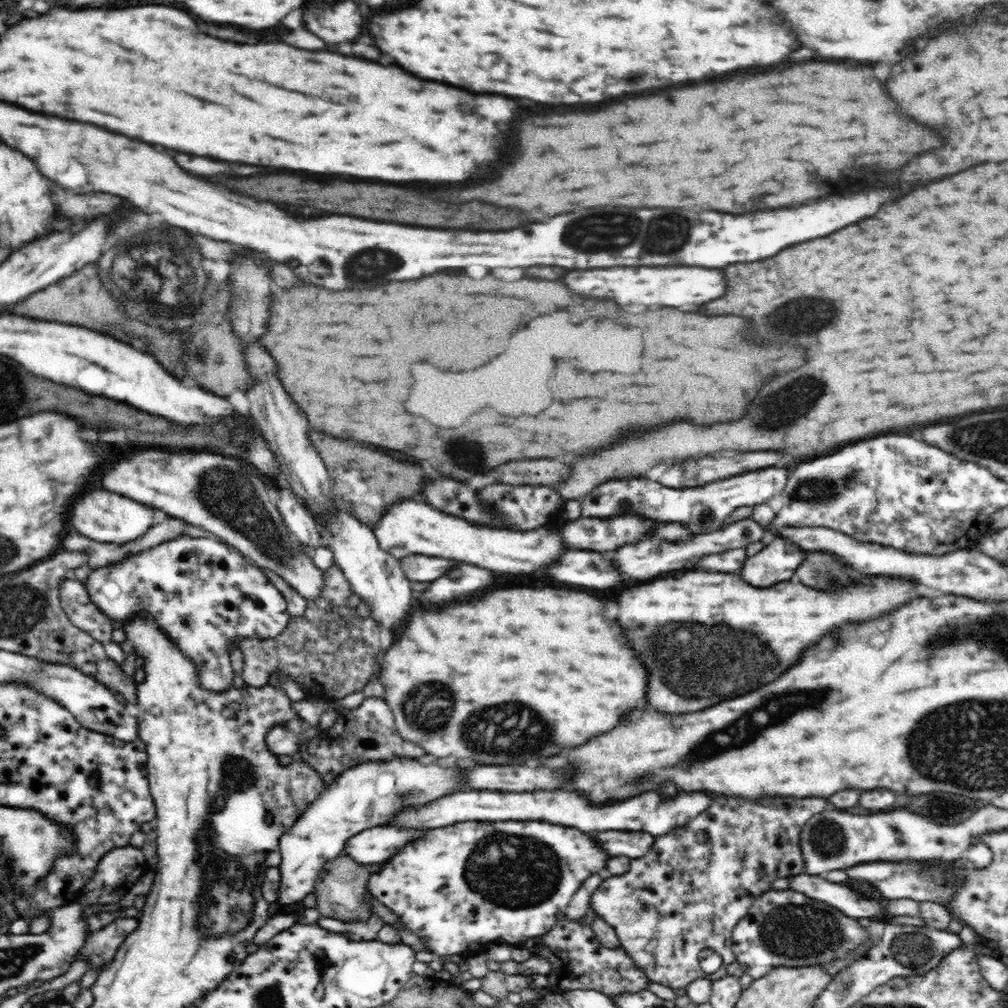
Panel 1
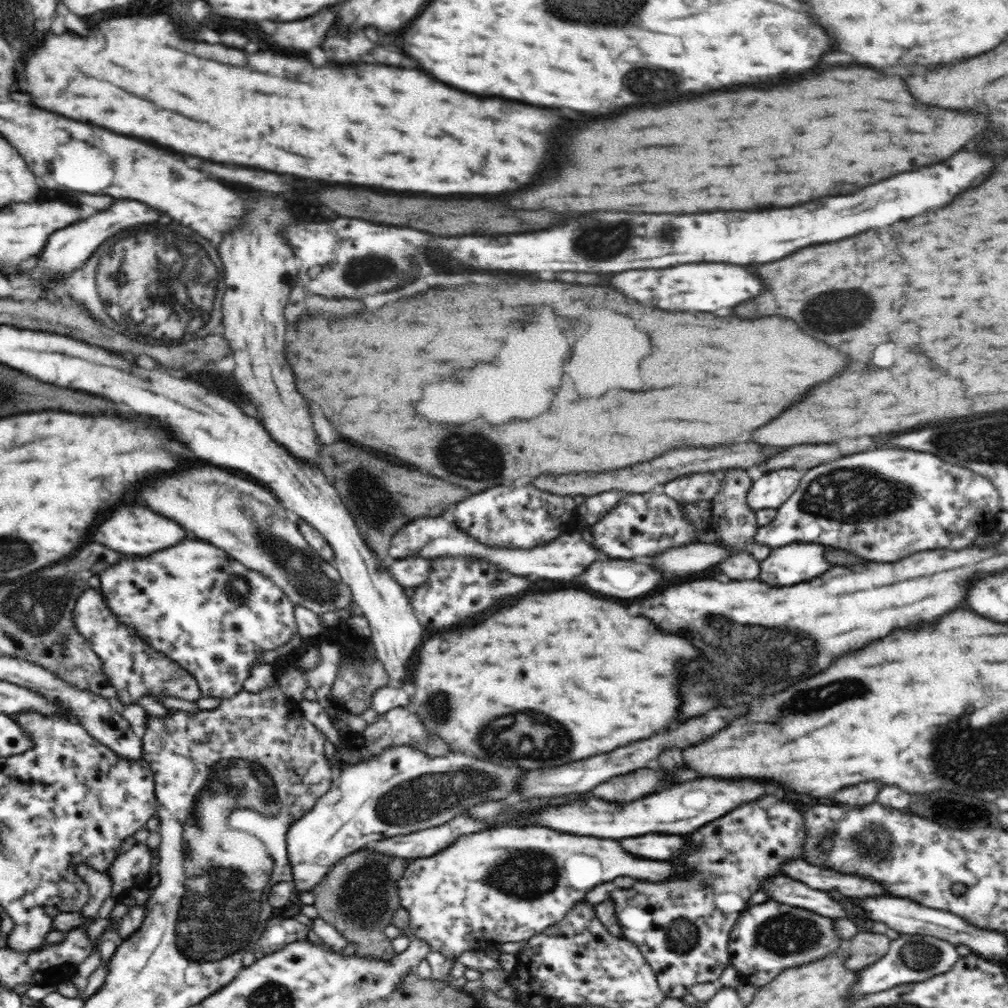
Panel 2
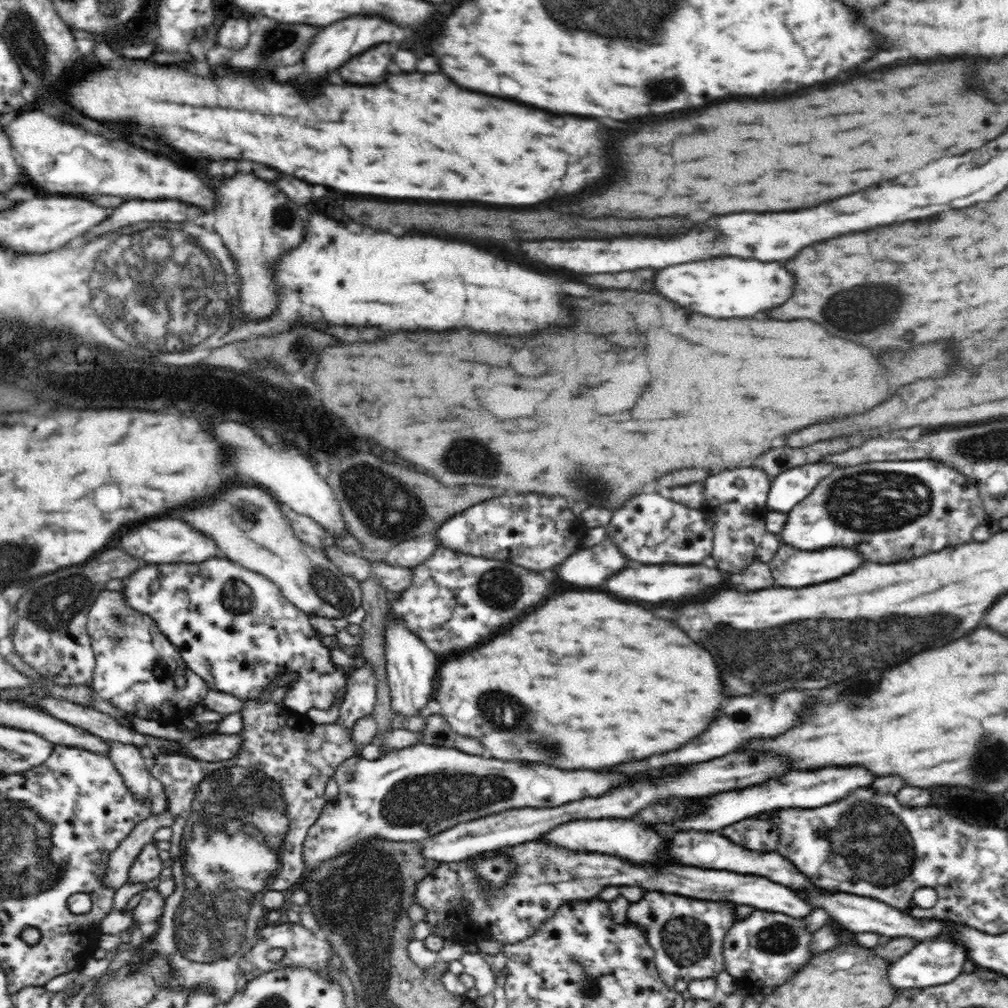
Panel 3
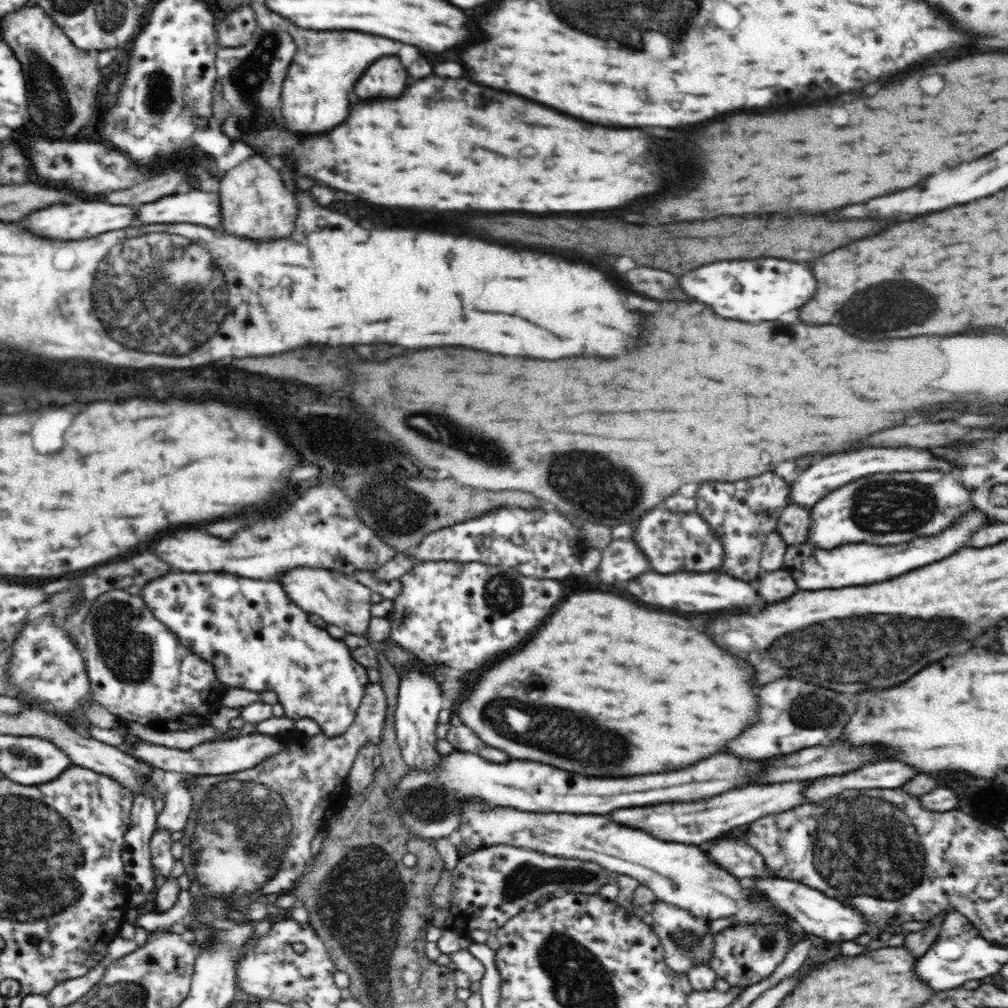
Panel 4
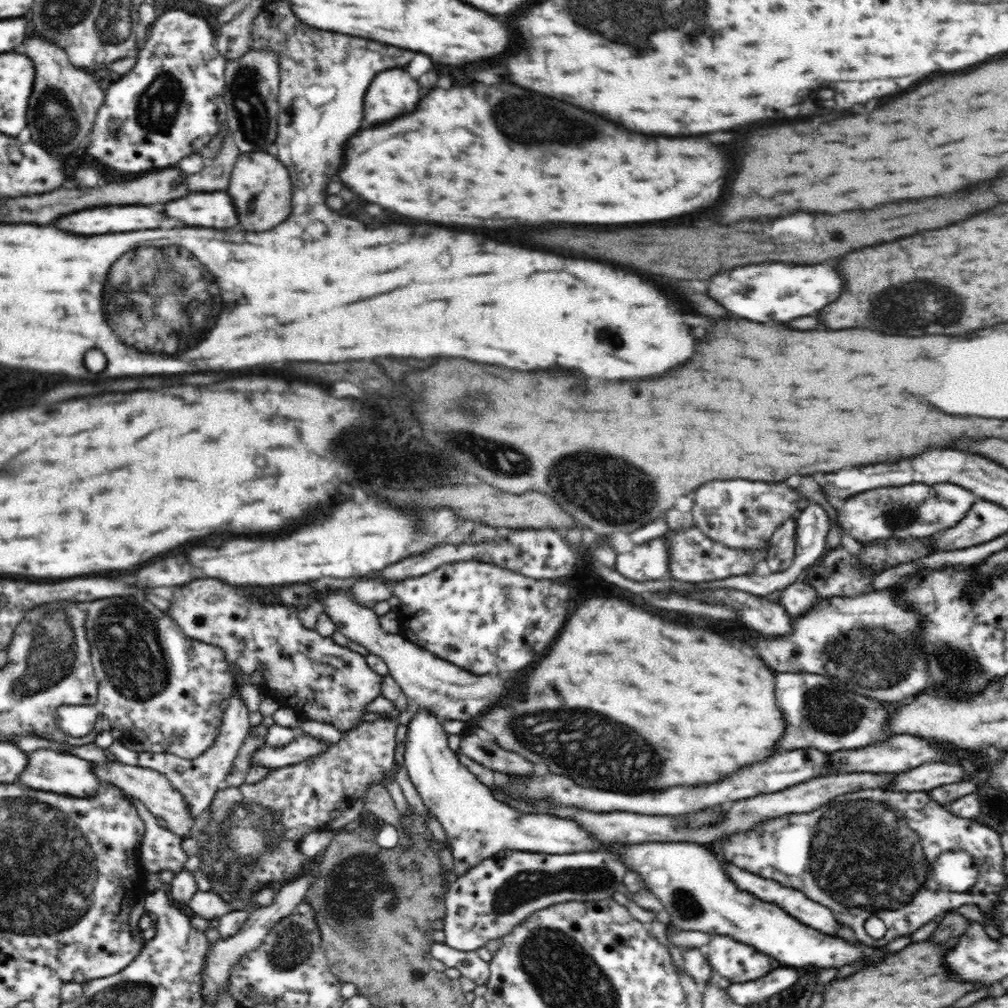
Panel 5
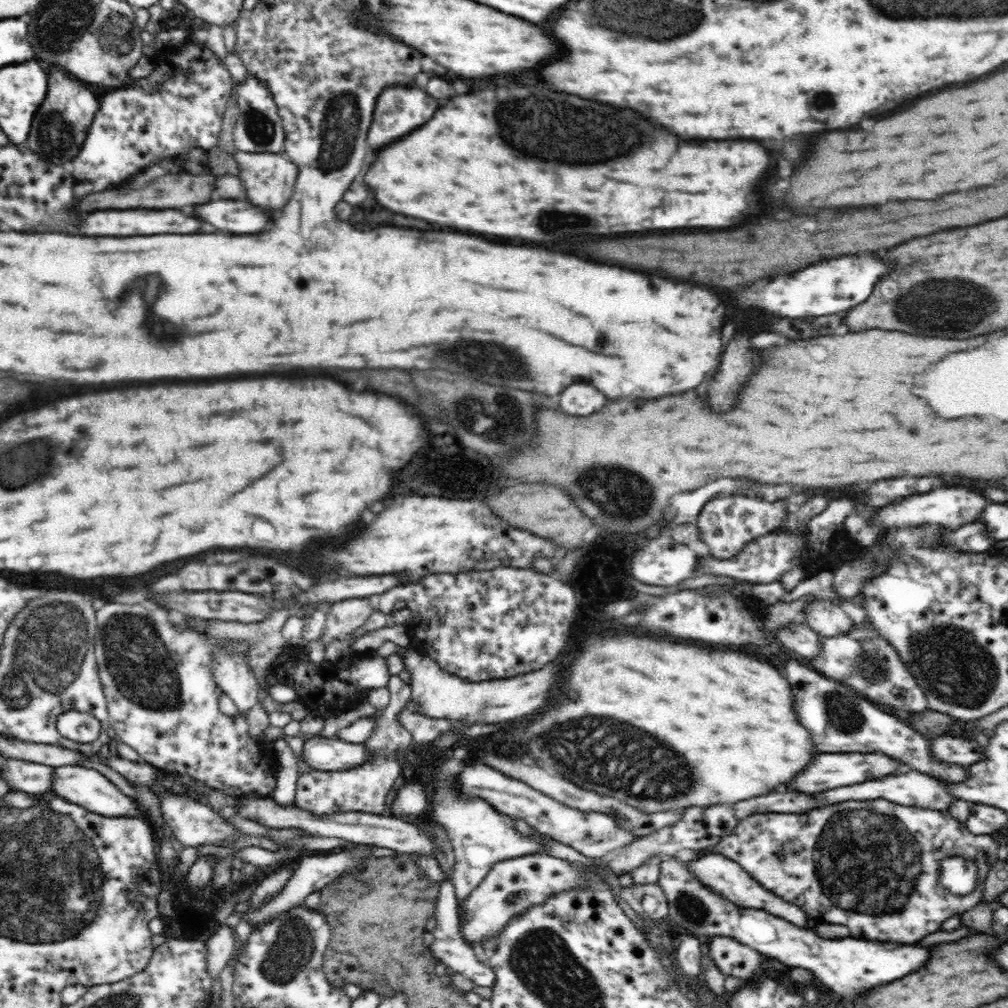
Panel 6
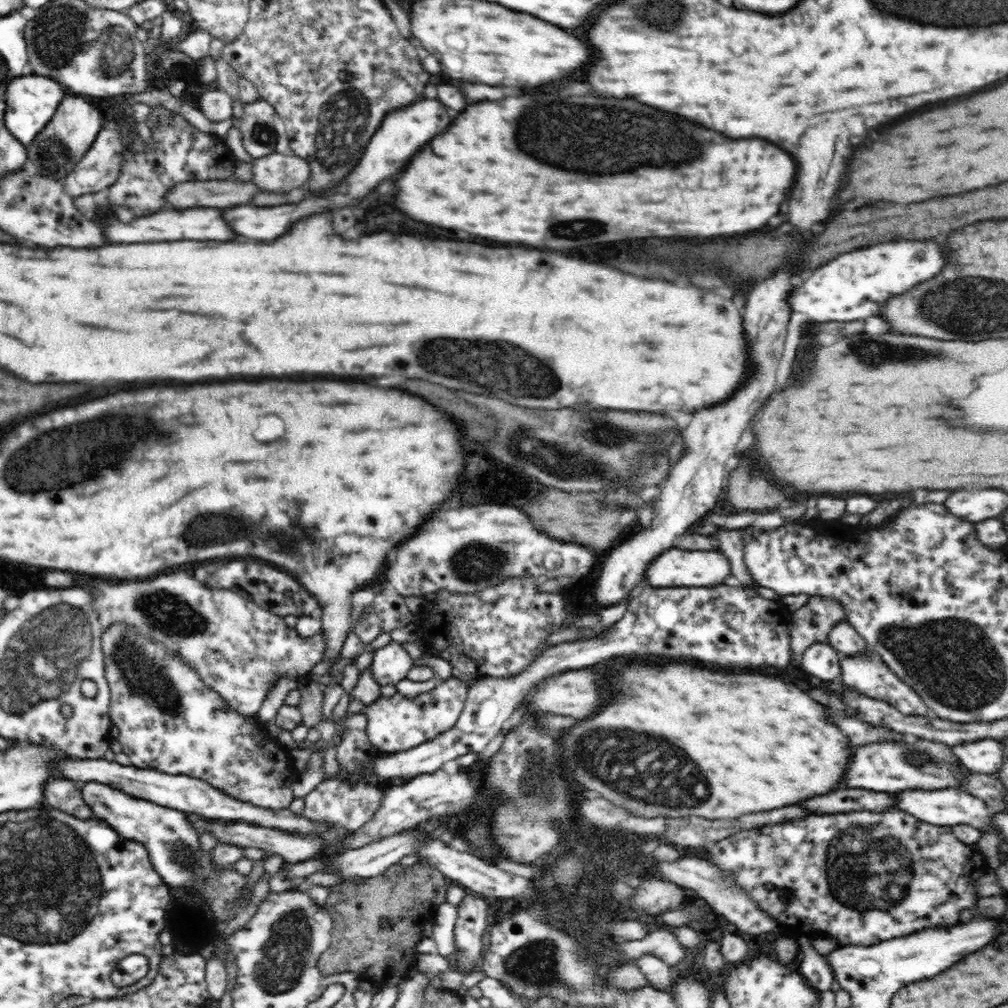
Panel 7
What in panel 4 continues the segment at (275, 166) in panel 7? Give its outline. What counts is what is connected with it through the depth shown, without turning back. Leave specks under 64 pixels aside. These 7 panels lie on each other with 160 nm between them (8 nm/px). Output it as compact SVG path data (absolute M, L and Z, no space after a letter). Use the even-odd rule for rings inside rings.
M252 156L230 170L220 180L220 200L222 200L222 226L228 234L246 236L252 240L274 240L290 236L294 232L294 222L298 216L299 204L278 174L262 156Z

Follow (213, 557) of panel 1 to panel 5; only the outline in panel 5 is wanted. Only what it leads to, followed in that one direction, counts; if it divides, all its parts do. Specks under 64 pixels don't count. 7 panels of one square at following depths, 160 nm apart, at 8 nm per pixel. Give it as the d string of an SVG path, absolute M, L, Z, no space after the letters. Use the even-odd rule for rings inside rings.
M200 576L190 584L176 586L172 607L166 614L180 626L186 637L214 644L224 650L224 657L231 669L240 669L246 680L255 686L270 686L276 690L273 698L280 706L292 708L299 721L314 720L330 724L340 731L348 731L364 714L364 708L381 695L383 677L366 663L366 657L338 646L330 637L320 635L316 630L304 628L300 623L299 609L284 605L261 602L246 587L235 586L221 579Z

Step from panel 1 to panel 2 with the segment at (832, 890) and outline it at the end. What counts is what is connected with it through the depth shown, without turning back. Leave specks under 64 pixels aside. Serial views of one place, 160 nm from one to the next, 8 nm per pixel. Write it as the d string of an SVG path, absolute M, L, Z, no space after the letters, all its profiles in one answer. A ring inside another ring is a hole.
M778 874L768 878L768 882L759 888L767 894L768 899L787 904L794 908L805 908L820 916L832 919L846 919L848 912L840 902L836 902L827 892L810 888L790 876Z

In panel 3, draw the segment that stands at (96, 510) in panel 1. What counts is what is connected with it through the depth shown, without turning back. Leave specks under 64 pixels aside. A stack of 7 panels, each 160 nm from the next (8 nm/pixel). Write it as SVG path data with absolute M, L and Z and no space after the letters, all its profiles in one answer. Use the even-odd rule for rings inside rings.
M154 518L136 528L130 528L120 538L120 546L128 554L141 559L145 564L170 564L170 562L198 564L210 558L224 557L212 539L208 536L200 536L200 532L190 528L186 522L174 520L174 518Z

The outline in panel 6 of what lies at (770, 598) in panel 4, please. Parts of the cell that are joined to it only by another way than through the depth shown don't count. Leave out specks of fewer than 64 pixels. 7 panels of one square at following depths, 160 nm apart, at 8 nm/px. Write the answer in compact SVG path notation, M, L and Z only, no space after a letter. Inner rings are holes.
M814 598L811 602L804 608L804 620L820 637L841 636L855 626L850 616L832 600Z

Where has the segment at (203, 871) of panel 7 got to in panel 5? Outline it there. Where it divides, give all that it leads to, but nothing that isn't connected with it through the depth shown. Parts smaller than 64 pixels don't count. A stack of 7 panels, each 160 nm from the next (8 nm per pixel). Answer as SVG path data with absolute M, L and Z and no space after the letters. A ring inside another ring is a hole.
M38 750L27 754L28 766L20 774L20 783L27 788L54 792L66 796L94 796L98 792L101 781L94 775L90 763L70 753L58 753L52 750Z

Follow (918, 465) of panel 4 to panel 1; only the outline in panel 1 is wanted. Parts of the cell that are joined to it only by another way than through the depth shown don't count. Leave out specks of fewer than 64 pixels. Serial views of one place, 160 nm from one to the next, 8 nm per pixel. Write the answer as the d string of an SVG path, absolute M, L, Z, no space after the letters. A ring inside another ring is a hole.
M768 467L722 480L704 484L696 488L668 488L652 480L610 480L599 484L581 500L581 516L589 519L607 519L624 513L638 513L648 520L676 522L683 524L693 534L708 534L720 528L725 518L740 506L764 504L783 490L789 478L784 467Z

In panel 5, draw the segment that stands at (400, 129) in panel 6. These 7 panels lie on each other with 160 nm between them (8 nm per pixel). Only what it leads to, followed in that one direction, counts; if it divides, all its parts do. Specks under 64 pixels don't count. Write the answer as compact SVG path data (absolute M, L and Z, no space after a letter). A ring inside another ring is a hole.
M394 68L380 72L366 92L366 116L362 128L370 128L416 110L420 90L408 72Z

